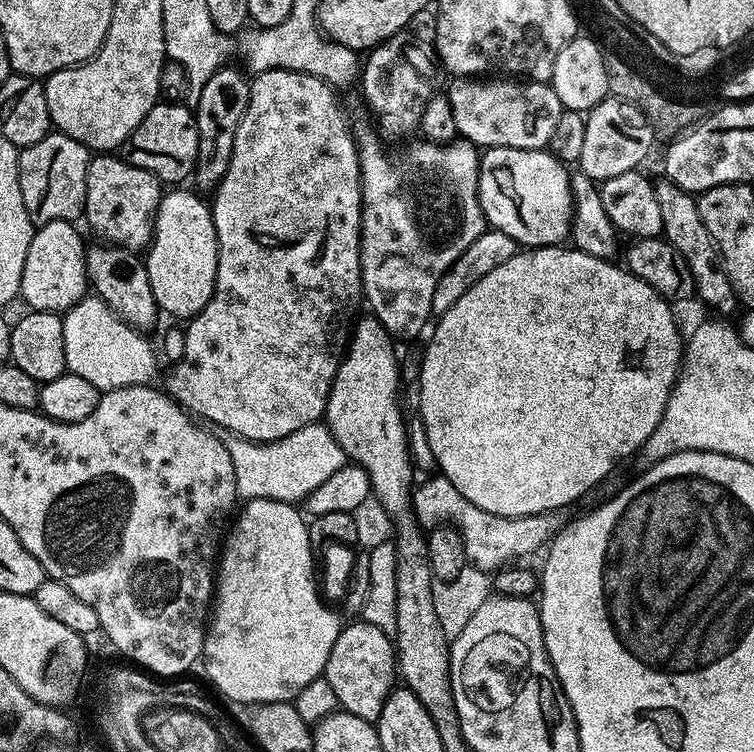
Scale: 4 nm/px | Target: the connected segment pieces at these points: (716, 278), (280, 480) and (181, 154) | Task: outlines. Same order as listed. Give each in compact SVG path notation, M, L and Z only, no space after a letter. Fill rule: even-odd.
M661 179L661 184L655 185L658 206L662 206L662 222L664 230L663 239L671 244L679 256L679 259L692 271L696 281L695 293L705 305L720 304L727 296L733 295L730 282L725 278L723 271L714 263L714 245L706 226L702 222L700 205L697 197L690 192L684 192L673 184L671 180ZM713 264L713 265L712 265Z
M320 422L307 424L306 427L294 430L288 436L273 439L273 444L246 440L243 435L230 432L227 428L222 427L217 427L214 434L222 442L222 446L226 446L226 450L230 450L230 458L234 462L236 471L236 491L245 501L254 499L303 501L322 482L326 482L326 478L330 478L330 474L334 474L346 464L346 457L344 451L340 449L340 443L332 437L332 431Z
M158 102L142 118L142 122L133 130L122 145L123 159L147 172L153 172L156 179L176 186L179 180L193 175L198 158L198 130L196 117L191 107L183 108L180 104Z

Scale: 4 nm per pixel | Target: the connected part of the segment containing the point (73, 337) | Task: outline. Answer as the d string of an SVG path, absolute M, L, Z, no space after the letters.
M101 300L99 304L86 304L80 308L80 320L72 318L69 312L63 317L63 340L66 350L67 371L86 378L95 388L111 390L113 388L128 388L131 384L138 384L138 368L158 368L158 360L152 357L152 348L143 340L141 333L125 324L116 313L112 312Z

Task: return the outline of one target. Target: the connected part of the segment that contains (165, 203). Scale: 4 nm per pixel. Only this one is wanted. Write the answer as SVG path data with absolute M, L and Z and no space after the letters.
M168 191L160 197L157 230L146 252L146 267L157 309L191 318L206 307L216 289L216 227L209 205L203 204L195 191Z

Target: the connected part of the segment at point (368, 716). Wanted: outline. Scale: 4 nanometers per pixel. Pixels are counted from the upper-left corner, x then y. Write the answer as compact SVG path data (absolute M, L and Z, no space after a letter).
M365 622L349 624L352 624L349 628L348 625L341 627L333 649L330 650L330 681L339 707L343 711L352 712L364 720L375 722L380 719L384 700L398 680L398 657L394 640L378 626Z

